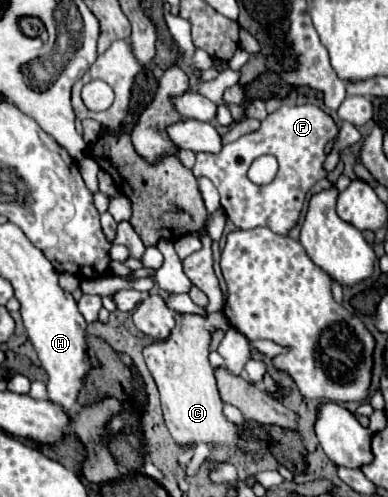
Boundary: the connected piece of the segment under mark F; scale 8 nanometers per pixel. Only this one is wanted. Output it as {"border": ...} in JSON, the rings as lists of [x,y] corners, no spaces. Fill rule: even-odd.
{"border":[[[282,103],[278,111],[270,113],[262,121],[262,127],[258,131],[224,145],[218,155],[196,153],[194,175],[196,177],[204,175],[216,185],[220,193],[220,205],[224,207],[228,219],[238,229],[268,227],[278,235],[288,235],[290,229],[298,223],[306,193],[316,181],[328,175],[328,171],[324,169],[326,161],[324,147],[328,141],[336,139],[336,135],[338,135],[336,121],[322,109],[314,105]],[[260,155],[274,155],[280,163],[276,179],[264,187],[254,185],[246,175],[252,161],[258,159]]]}

